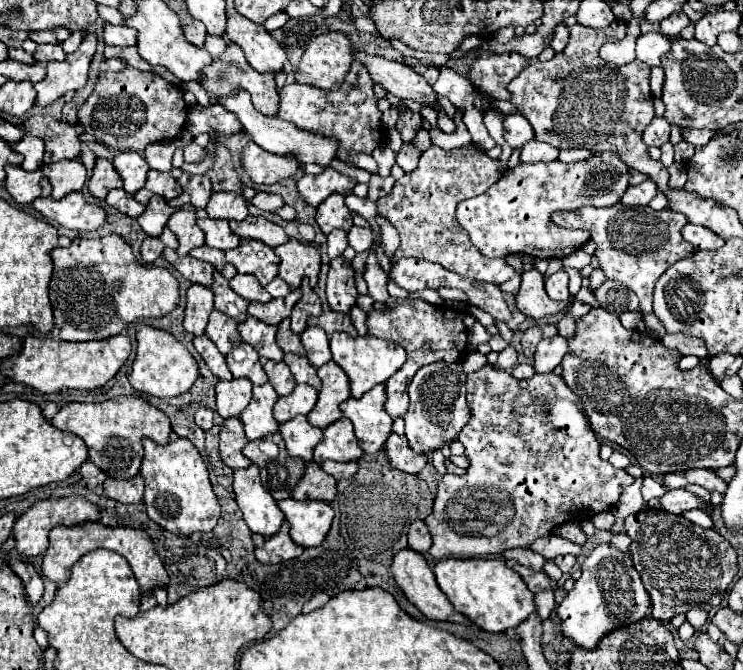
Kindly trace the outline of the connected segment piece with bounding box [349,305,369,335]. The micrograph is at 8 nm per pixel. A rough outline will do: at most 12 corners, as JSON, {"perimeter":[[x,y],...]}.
{"perimeter":[[359,305],[351,309],[351,321],[359,335],[367,333],[367,317]]}

